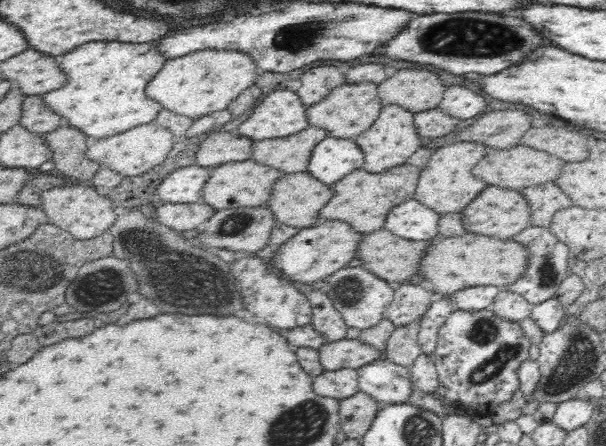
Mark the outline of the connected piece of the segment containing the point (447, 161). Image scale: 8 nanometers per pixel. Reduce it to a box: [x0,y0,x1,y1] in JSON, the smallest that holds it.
[415,140,490,213]

